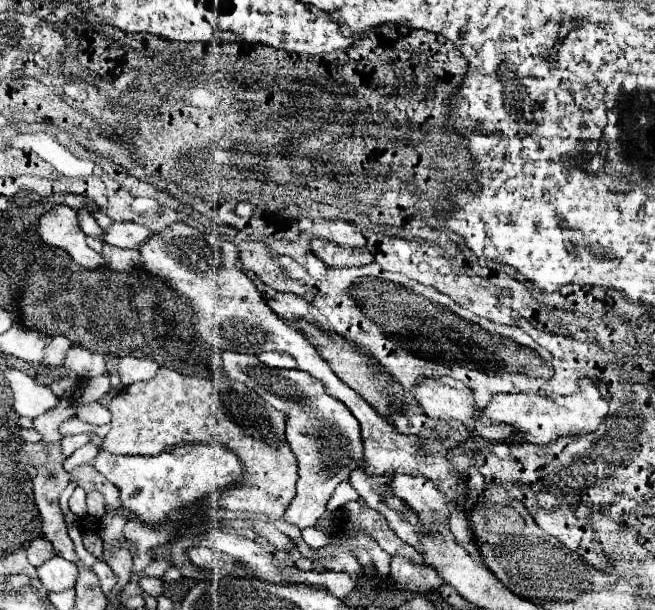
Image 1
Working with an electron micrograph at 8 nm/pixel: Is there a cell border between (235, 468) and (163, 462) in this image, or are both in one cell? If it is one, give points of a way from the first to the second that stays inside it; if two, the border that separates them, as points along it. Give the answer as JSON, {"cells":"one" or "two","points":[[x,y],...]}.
{"cells":"one","points":[[199,466]]}

